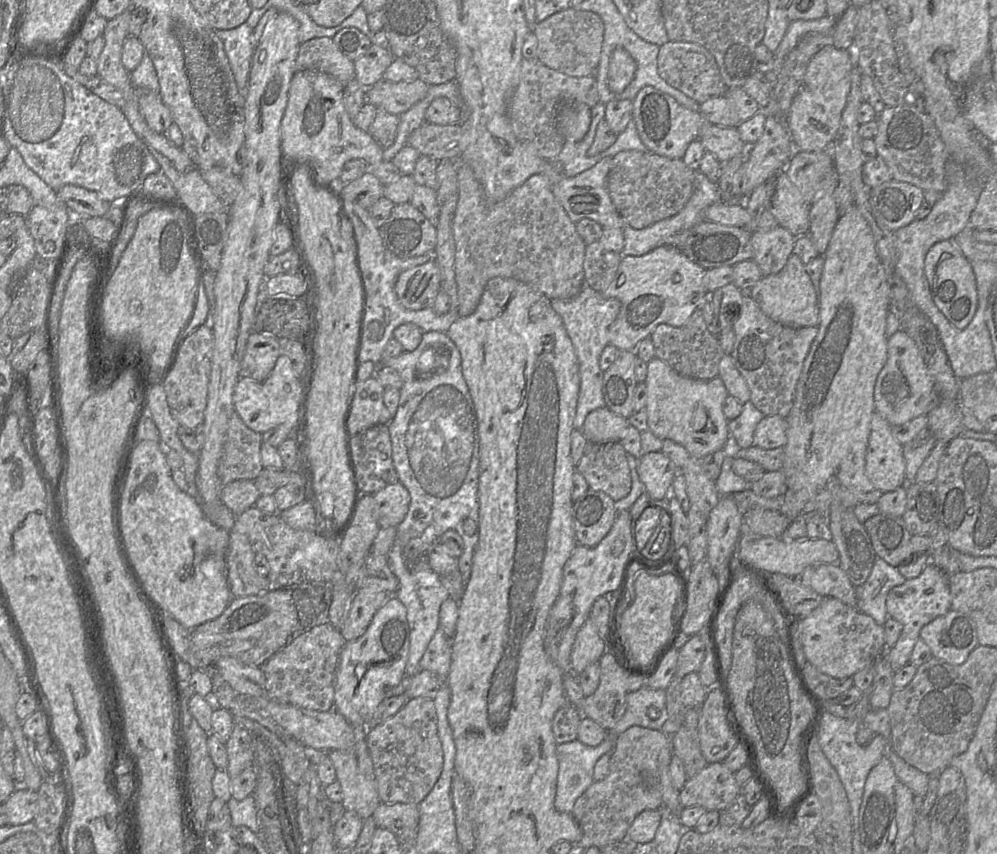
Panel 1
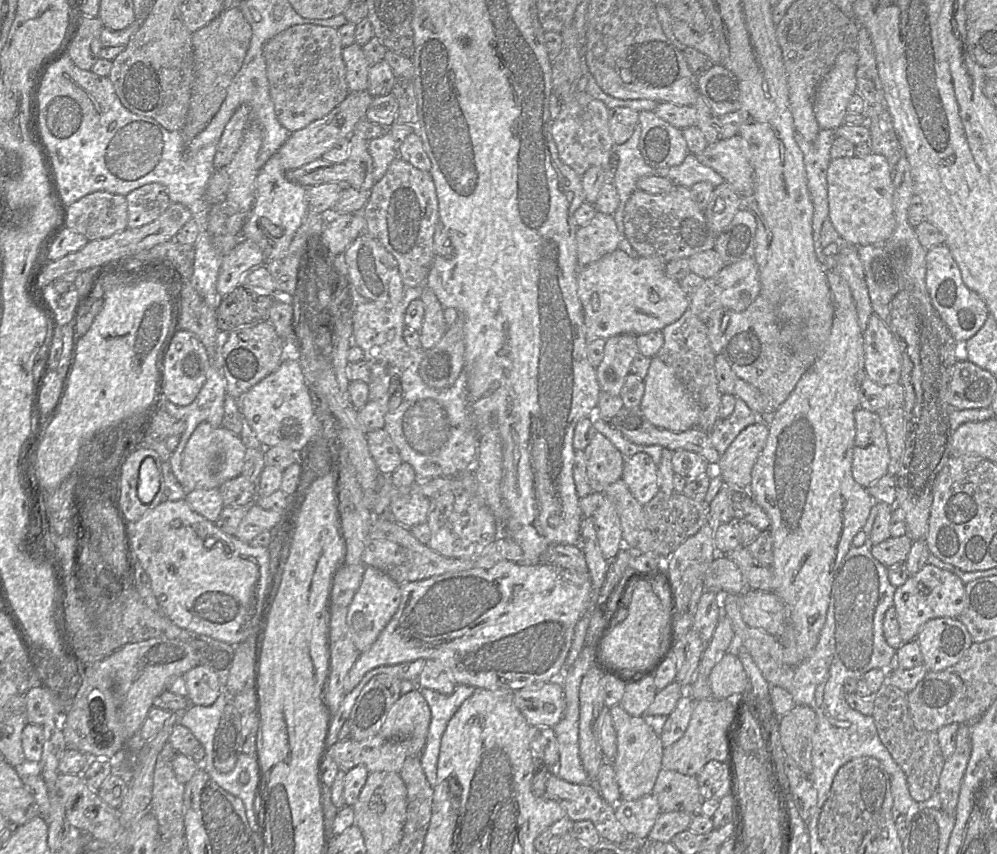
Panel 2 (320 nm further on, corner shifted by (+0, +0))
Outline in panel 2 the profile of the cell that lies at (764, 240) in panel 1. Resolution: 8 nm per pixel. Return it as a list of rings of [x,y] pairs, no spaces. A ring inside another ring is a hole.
[[[754,258],[741,260],[723,266],[715,276],[705,279],[704,283],[689,296],[689,309],[705,323],[711,314],[724,309],[728,312],[742,312],[760,295],[759,270]]]

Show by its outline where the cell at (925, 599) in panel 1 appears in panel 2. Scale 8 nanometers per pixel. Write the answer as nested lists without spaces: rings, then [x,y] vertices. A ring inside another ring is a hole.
[[[926,563],[894,591],[894,607],[903,643],[916,639],[922,626],[934,618],[958,618],[965,607],[965,584],[954,573]]]

